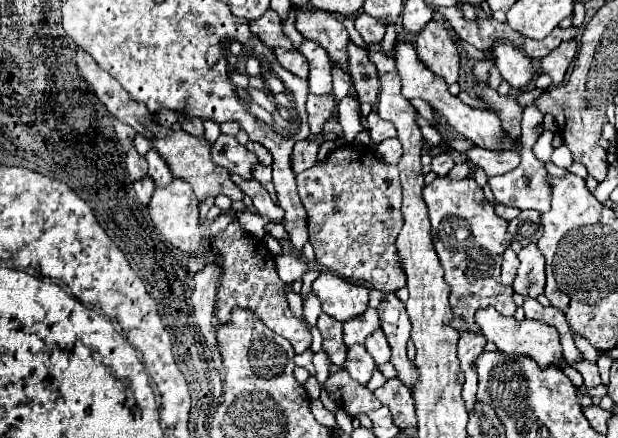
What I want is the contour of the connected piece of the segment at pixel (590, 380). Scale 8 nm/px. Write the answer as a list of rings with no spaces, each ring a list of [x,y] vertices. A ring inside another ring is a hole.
[[[581,361],[581,363],[575,363],[573,365],[585,379],[585,385],[587,387],[597,387],[601,383],[601,377],[599,377],[599,369],[595,363],[589,363],[589,361]]]

